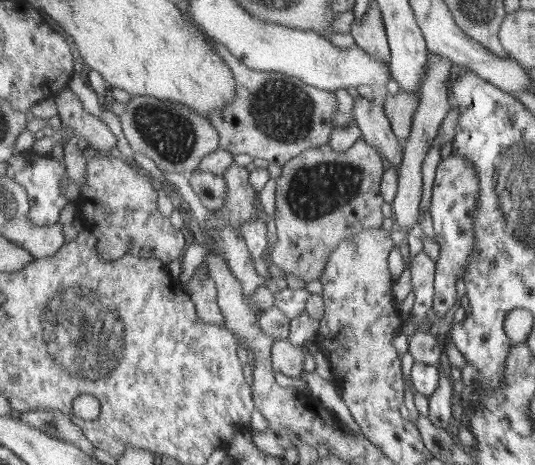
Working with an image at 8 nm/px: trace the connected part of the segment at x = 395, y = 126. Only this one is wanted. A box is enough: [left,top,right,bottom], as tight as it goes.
[383,89,420,146]

